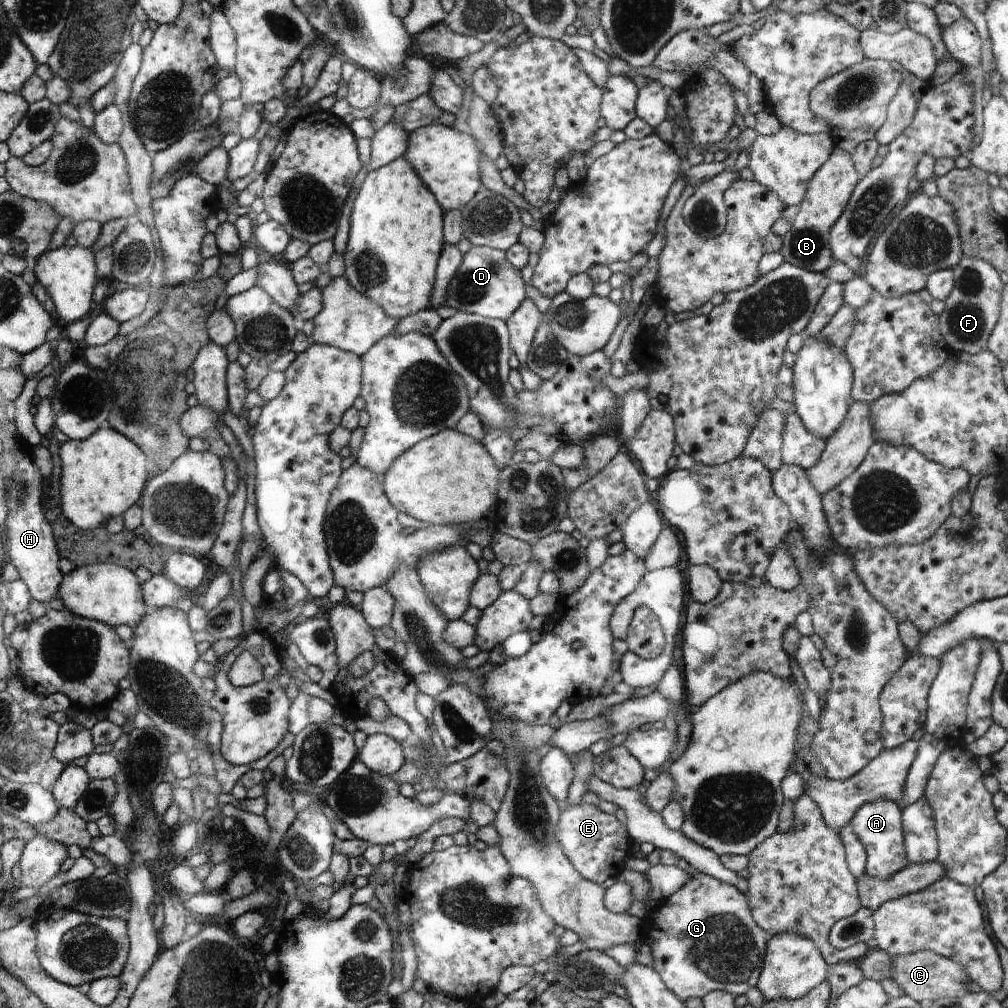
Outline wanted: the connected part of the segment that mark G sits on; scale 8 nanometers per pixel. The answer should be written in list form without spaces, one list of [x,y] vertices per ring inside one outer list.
[[[694,868],[687,869],[688,878],[686,884],[677,892],[674,892],[664,903],[660,905],[662,910],[658,912],[654,924],[660,932],[652,934],[652,956],[654,957],[654,970],[662,977],[675,995],[683,1002],[690,998],[706,997],[706,994],[714,990],[730,992],[735,997],[746,994],[756,986],[758,976],[761,976],[762,964],[765,964],[766,932],[754,922],[750,914],[749,899],[736,887],[720,882],[710,875],[702,874]]]

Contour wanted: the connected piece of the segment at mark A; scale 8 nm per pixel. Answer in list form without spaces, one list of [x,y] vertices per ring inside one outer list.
[[[879,799],[866,802],[850,820],[854,834],[864,844],[868,855],[865,874],[876,880],[888,880],[894,874],[901,873],[910,864],[906,858],[904,821],[901,818],[901,806],[890,800]]]

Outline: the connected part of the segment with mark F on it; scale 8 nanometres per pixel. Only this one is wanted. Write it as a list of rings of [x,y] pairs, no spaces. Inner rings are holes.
[[[964,255],[952,274],[955,280],[954,289],[946,298],[944,312],[939,315],[940,336],[950,350],[977,354],[986,349],[988,336],[998,322],[1000,292],[1003,288],[1000,273],[990,263]]]

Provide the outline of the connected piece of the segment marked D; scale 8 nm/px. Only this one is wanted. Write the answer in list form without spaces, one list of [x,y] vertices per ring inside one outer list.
[[[472,246],[463,256],[462,263],[450,282],[447,306],[506,323],[525,299],[520,270],[509,262],[505,252],[486,246]]]

